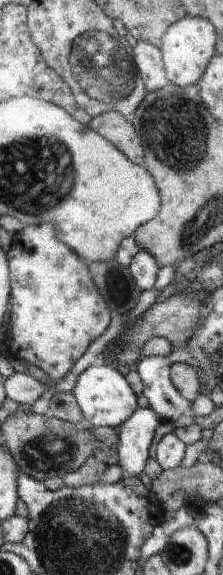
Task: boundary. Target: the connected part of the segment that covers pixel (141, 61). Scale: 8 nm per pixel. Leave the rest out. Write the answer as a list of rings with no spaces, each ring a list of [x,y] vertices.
[[[139,42],[133,47],[133,54],[135,54],[137,70],[140,70],[141,78],[144,78],[144,86],[148,91],[163,89],[169,83],[160,47],[149,42]]]

